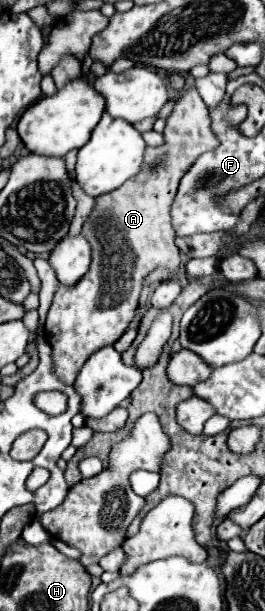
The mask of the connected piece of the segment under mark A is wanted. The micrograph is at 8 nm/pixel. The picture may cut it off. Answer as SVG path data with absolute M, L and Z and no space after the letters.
M186 88L176 100L176 108L164 128L164 144L146 148L144 164L132 180L124 182L116 192L96 198L96 206L82 226L82 236L92 248L90 270L76 288L58 288L44 326L52 346L54 372L64 384L76 380L78 370L92 352L112 346L128 330L138 308L142 280L160 266L168 270L180 266L180 251L174 244L170 224L170 206L180 178L200 154L214 150L216 142L218 138L210 130L204 100L196 88Z

